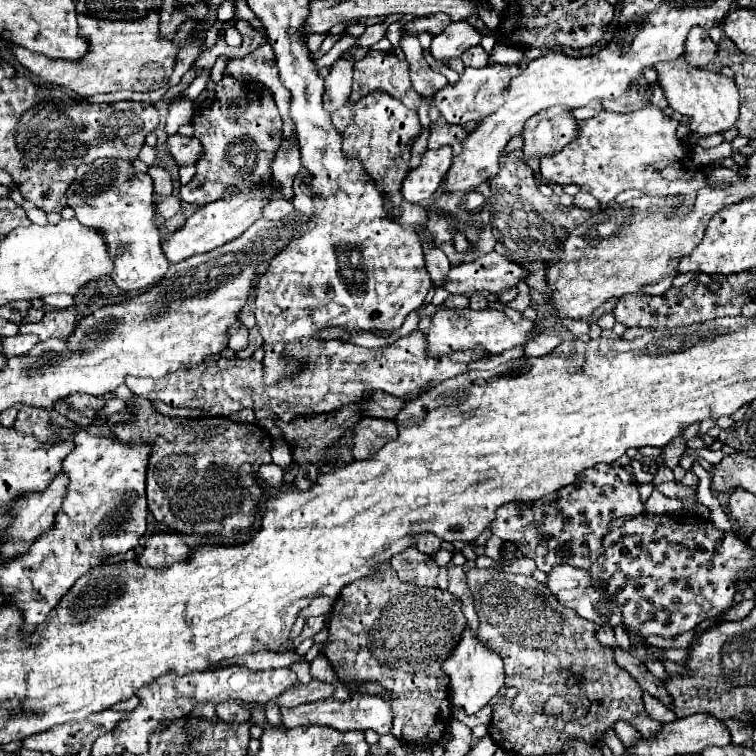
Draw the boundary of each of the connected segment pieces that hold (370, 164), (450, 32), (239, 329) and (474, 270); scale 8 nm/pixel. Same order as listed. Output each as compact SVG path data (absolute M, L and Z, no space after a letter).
M372 91L364 97L360 97L354 103L354 117L350 125L344 129L344 147L346 155L354 155L354 159L362 159L362 165L374 179L378 179L378 189L392 195L394 209L400 209L402 193L400 183L404 181L408 173L408 147L406 143L414 139L422 131L422 125L418 121L416 111L410 111L402 103L398 103L394 97L386 95L384 91Z
M456 21L456 23L450 23L440 35L432 39L430 55L440 65L446 67L450 59L460 57L466 49L470 49L472 45L478 45L480 39L482 35L478 35L474 27L470 27L466 21Z
M236 321L228 331L228 347L232 351L240 351L246 345L248 345L248 329L240 321Z
M496 251L476 259L472 263L454 265L448 271L448 279L442 285L452 295L474 293L474 291L488 291L488 293L502 293L508 287L514 287L518 281L524 281L528 271L510 263L506 257L498 255Z

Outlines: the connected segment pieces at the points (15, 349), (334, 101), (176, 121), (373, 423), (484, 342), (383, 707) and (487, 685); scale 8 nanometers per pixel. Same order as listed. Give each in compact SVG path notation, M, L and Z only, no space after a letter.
M14 335L14 337L6 337L4 339L4 353L8 357L14 355L22 355L26 351L30 351L40 339L36 335Z
M340 57L332 65L330 75L326 77L326 93L324 93L324 107L328 113L340 109L348 101L352 87L352 67L354 61L346 57Z
M182 97L170 105L170 113L168 113L164 131L166 131L166 135L172 135L178 131L180 125L190 123L190 121L192 121L192 101Z
M362 417L354 425L354 459L366 459L374 451L378 451L378 447L388 443L390 437L386 435L386 427L388 425L382 419Z
M440 309L432 317L430 329L426 333L426 351L428 355L446 355L448 349L474 349L482 347L490 355L498 355L510 347L516 347L518 343L526 343L530 339L530 329L532 321L522 317L518 323L512 323L504 311L496 309L484 309L484 311L474 311L474 309Z
M352 695L348 701L338 701L338 699L320 699L318 703L306 703L306 705L298 705L294 709L280 709L280 717L282 717L282 725L286 727L298 727L298 725L330 725L338 731L366 731L372 729L380 735L390 733L392 731L392 707L388 701L384 701L382 697L372 697L372 695Z
M470 627L464 629L460 641L452 649L452 653L444 659L442 671L450 677L450 701L456 709L464 709L466 713L476 713L484 705L490 703L490 699L498 693L498 689L504 685L504 669L502 669L502 657L486 647Z

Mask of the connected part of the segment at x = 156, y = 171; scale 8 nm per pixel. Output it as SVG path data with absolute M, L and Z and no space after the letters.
M150 165L148 167L148 175L152 177L154 181L154 191L160 193L160 195L170 195L172 193L172 179L170 179L170 173L160 167L160 165Z

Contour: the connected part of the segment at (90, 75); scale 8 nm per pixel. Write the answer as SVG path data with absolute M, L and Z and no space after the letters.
M152 11L146 19L138 21L108 21L94 19L88 15L78 15L78 33L88 39L88 53L76 61L68 59L50 59L46 55L30 53L18 45L8 43L14 57L22 67L26 67L32 75L40 77L44 83L54 87L70 89L80 97L90 97L96 93L112 93L112 91L152 91L166 85L172 75L174 57L178 53L178 45L160 35L160 15Z

